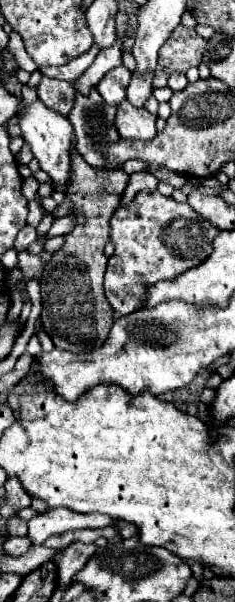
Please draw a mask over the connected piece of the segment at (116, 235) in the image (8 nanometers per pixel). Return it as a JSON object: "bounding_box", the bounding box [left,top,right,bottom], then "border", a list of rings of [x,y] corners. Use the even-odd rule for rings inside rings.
{"bounding_box":[105,190,219,316],"border":[[[141,190],[129,206],[117,208],[111,218],[111,242],[115,244],[115,254],[109,258],[105,272],[105,294],[111,308],[125,316],[139,310],[147,300],[147,288],[157,284],[159,280],[173,280],[183,274],[187,268],[199,266],[207,256],[211,256],[211,244],[219,228],[211,226],[211,222],[203,220],[187,202],[175,202],[171,196],[163,196],[157,190]]]}

